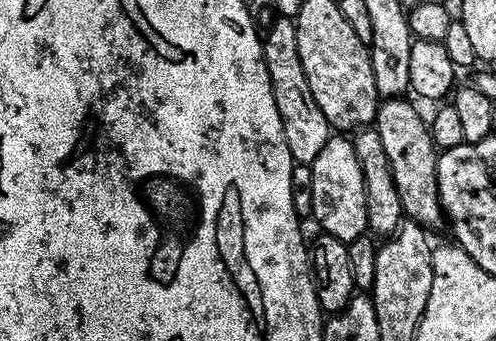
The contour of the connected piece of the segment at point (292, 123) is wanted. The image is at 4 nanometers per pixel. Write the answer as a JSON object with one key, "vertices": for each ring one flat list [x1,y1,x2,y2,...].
{"vertices":[[284,16,276,18,272,28,264,31,261,51,267,64,267,76,271,76,271,92,275,96,275,108,279,108,287,148,294,163,311,164,315,156,323,152,323,144,327,144,331,136,331,127,327,116,323,116,319,104,315,104,315,96,311,96,311,84,307,84,307,72,303,72,303,60,299,60,296,21]]}

